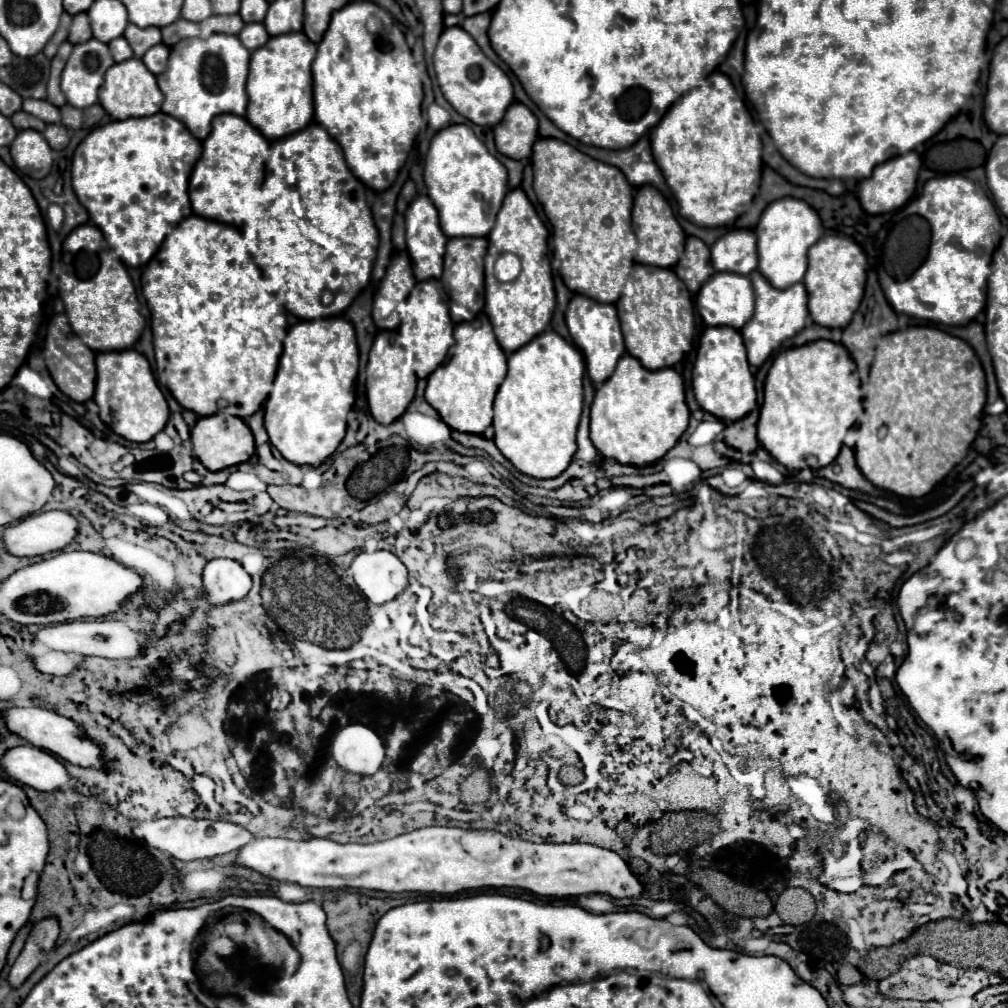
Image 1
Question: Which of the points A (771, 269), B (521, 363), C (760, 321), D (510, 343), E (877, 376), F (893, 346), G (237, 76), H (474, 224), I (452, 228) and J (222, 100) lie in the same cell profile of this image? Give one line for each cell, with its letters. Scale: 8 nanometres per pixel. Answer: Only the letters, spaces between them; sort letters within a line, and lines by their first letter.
A
B
C
D
E F
G J
H I

